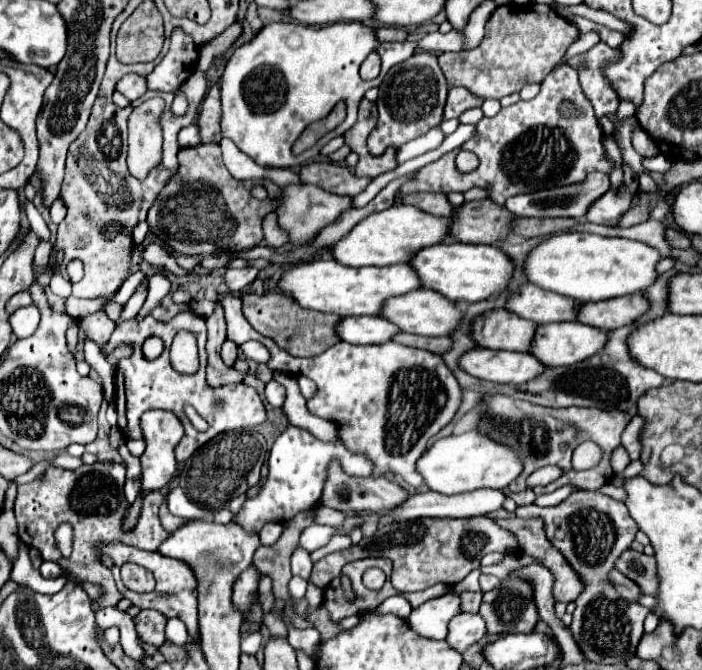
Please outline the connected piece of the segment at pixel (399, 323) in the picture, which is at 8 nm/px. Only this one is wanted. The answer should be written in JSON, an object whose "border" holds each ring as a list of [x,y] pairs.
{"border":[[[417,288],[417,290],[403,294],[403,296],[393,296],[383,306],[385,308],[383,308],[383,312],[379,312],[379,316],[393,322],[401,332],[409,332],[409,334],[449,336],[451,330],[455,330],[461,320],[461,312],[455,306],[455,302],[445,300],[443,296],[439,296],[439,292],[431,292],[427,288]]]}

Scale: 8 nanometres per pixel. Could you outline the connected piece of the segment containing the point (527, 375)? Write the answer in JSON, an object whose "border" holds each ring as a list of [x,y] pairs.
{"border":[[[473,348],[459,358],[459,368],[467,374],[497,382],[497,384],[521,384],[537,378],[545,366],[529,352],[507,352],[507,350],[483,350]]]}

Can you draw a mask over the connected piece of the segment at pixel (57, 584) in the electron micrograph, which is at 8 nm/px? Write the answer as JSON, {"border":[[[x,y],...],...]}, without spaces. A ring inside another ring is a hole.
{"border":[[[37,570],[37,592],[39,594],[57,594],[65,586],[65,578],[43,578],[41,572]]]}

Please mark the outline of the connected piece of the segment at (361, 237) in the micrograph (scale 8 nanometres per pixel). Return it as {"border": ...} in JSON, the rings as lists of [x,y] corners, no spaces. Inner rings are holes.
{"border":[[[391,206],[379,212],[365,216],[355,228],[337,240],[329,250],[333,260],[343,266],[387,266],[387,264],[405,264],[415,252],[439,244],[449,234],[449,220],[431,216],[413,206]]]}

